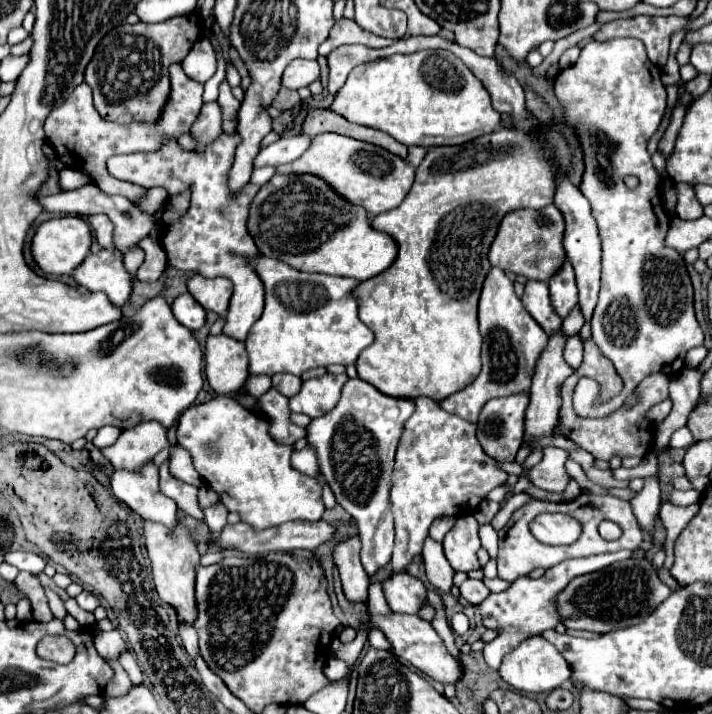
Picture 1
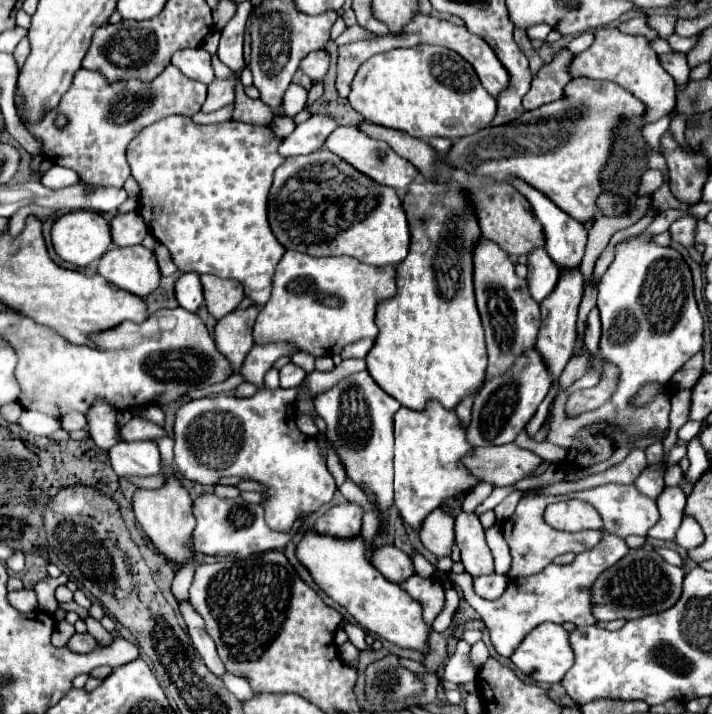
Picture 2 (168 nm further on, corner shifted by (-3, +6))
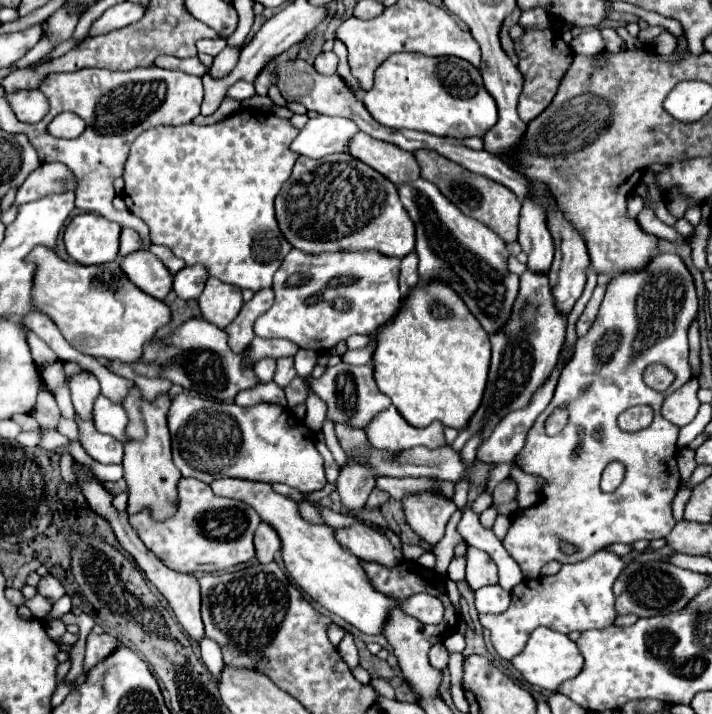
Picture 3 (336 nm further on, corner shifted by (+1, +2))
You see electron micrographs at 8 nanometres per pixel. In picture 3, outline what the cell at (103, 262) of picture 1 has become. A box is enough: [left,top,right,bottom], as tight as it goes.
[120,250,172,300]

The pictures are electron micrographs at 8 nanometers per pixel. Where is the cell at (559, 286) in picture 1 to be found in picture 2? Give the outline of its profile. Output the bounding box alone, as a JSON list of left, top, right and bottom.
[512,180,588,268]

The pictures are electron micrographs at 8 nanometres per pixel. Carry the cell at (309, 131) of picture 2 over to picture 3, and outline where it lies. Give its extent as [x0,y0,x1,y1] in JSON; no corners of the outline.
[290,114,358,158]

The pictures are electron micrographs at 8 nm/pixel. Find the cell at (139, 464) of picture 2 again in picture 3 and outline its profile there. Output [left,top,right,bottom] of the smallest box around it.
[76,418,124,464]

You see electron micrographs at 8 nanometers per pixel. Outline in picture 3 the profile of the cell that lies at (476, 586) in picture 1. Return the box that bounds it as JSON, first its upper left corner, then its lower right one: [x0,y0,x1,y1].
[476,586,510,614]

